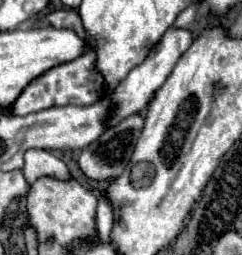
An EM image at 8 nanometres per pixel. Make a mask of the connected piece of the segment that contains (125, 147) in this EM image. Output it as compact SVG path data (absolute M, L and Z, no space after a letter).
M136 113L106 129L104 135L100 135L80 153L78 165L82 173L94 181L118 179L134 153L134 145L142 133L142 127L144 119Z

